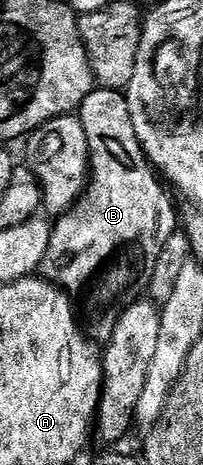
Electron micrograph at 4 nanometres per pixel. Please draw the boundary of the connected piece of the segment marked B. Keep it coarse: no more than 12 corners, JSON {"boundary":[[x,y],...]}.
{"boundary":[[119,91],[78,115],[90,179],[55,221],[64,268],[100,268],[82,320],[108,342],[178,230]]}

